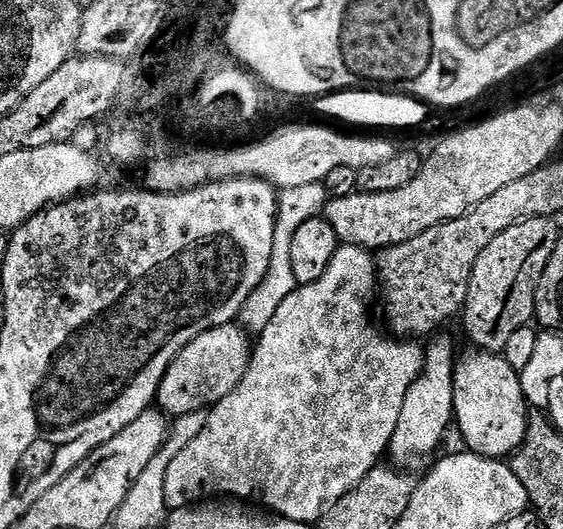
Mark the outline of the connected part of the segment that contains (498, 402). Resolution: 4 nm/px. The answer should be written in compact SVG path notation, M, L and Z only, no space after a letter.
M474 351L467 357L459 356L454 367L454 415L456 429L462 432L466 440L465 448L482 457L506 459L518 452L526 440L526 429L530 426L526 389L523 386L519 370L506 362L505 356L494 354L494 351Z

